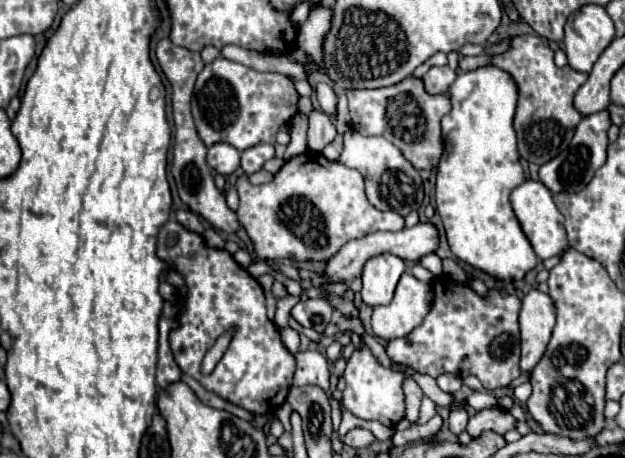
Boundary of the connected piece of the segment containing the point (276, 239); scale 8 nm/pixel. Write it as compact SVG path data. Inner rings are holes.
M305 151L303 155L289 159L275 179L265 185L253 187L247 177L241 177L237 181L237 191L241 201L239 209L243 209L245 215L245 231L261 259L293 257L297 261L327 261L351 239L365 237L371 231L401 231L405 227L405 219L397 215L397 211L379 211L367 201L363 177L357 169L345 167L339 161L329 161L317 151Z

